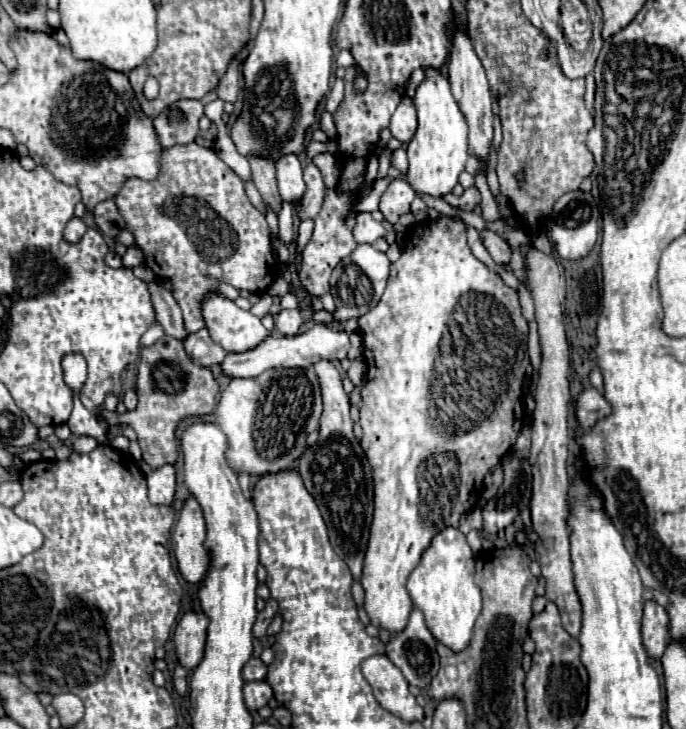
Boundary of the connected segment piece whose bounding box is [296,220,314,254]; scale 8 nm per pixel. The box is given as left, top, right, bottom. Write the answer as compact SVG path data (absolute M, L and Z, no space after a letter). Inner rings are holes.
M306 220L306 222L300 222L300 228L298 228L298 238L296 238L296 254L308 244L310 240L310 230L312 230L312 220Z

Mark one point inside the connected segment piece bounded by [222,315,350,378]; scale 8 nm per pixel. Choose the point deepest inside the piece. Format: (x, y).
(322, 342)

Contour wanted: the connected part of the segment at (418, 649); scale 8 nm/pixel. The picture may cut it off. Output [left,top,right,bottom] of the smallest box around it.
[386,608,438,690]

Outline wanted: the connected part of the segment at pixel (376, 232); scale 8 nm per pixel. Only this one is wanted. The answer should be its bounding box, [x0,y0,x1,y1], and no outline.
[354,212,386,244]

